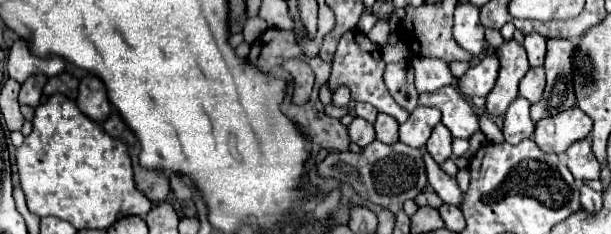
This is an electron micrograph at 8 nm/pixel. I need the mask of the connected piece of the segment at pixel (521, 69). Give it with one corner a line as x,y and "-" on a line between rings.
506,41
500,49
500,75
494,89
486,97
486,111
490,115
504,115
508,105
518,97
518,83
528,73
530,65
526,51
516,41

